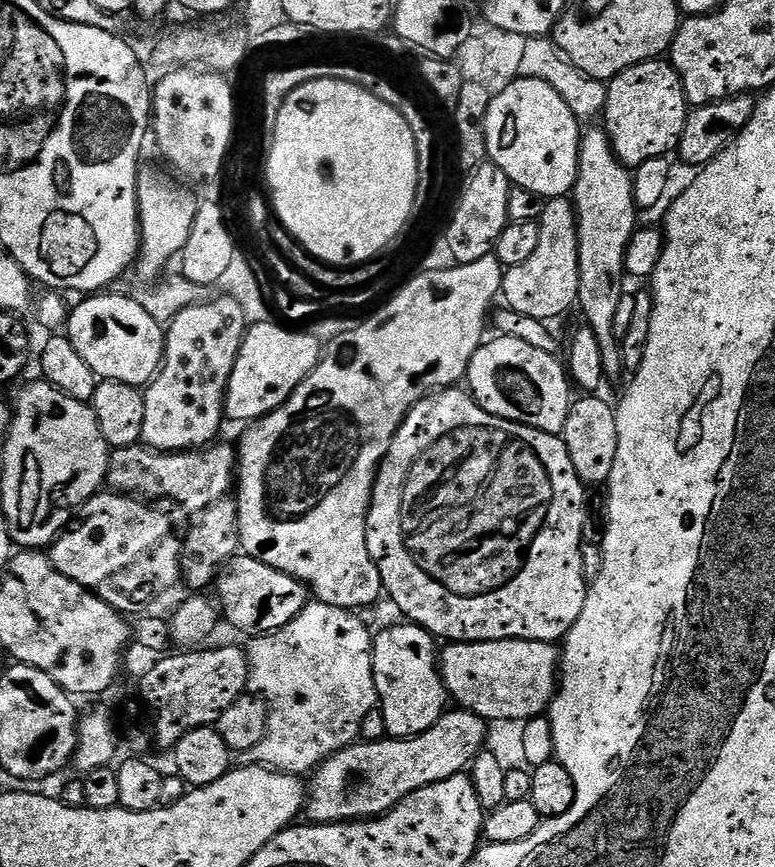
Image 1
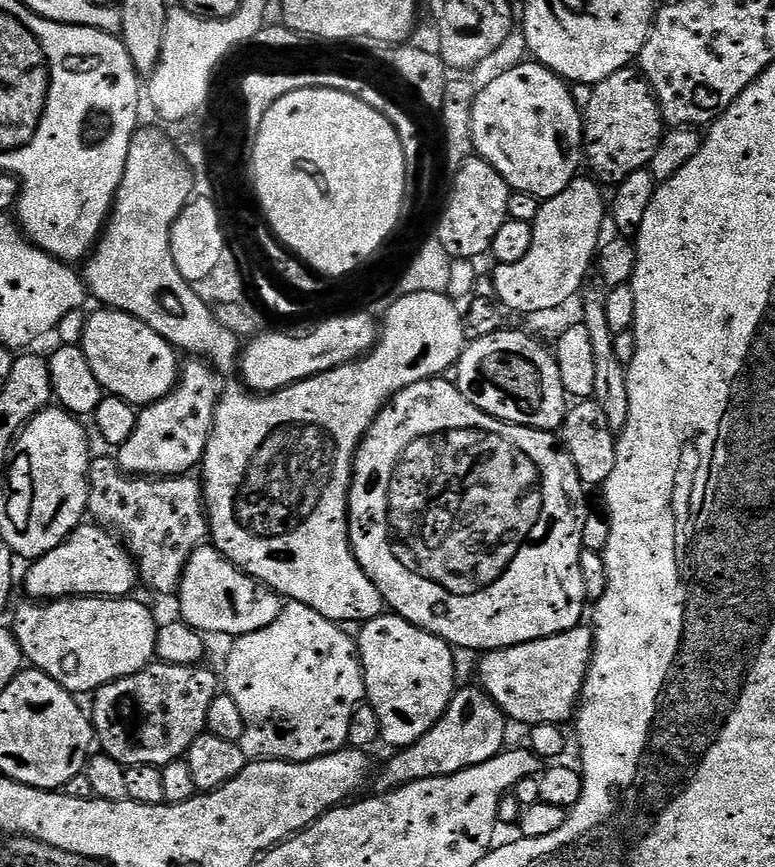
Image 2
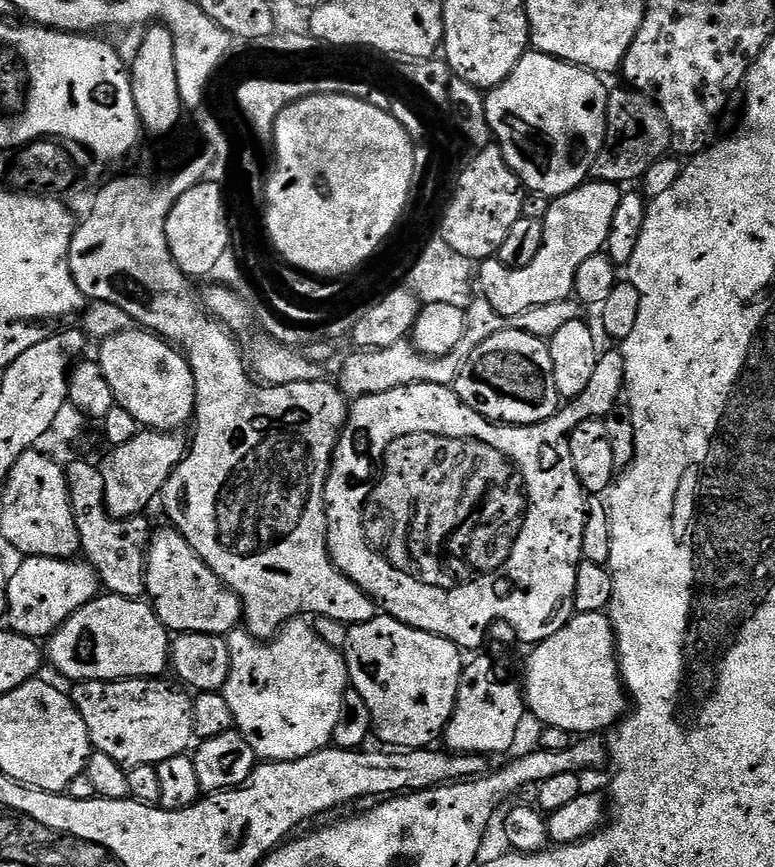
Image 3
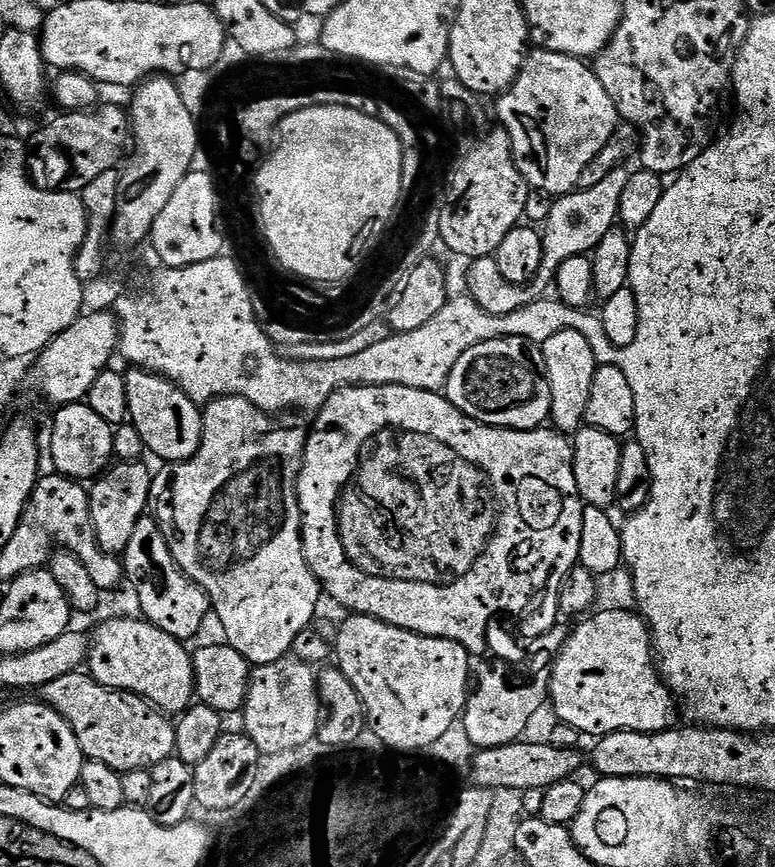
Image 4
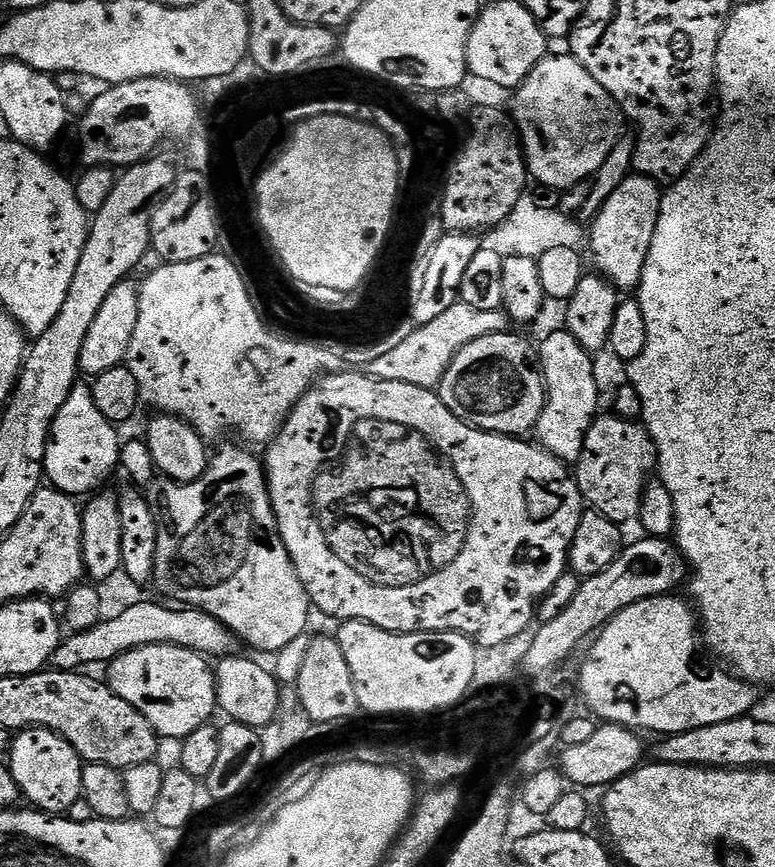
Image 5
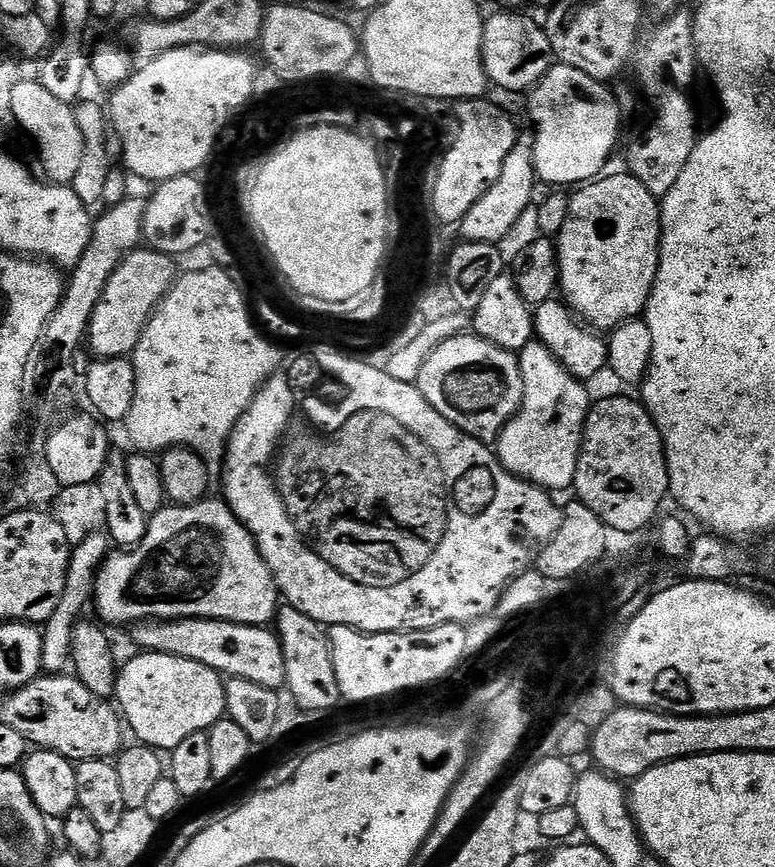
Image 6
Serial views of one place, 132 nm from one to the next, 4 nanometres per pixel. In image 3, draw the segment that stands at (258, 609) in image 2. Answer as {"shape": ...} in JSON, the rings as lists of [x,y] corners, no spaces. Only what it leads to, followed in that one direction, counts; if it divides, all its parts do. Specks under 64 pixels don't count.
{"shape":[[[171,526],[153,531],[148,547],[147,599],[169,633],[201,632],[211,636],[224,636],[241,623],[242,605],[228,589],[194,554],[190,542]]]}

